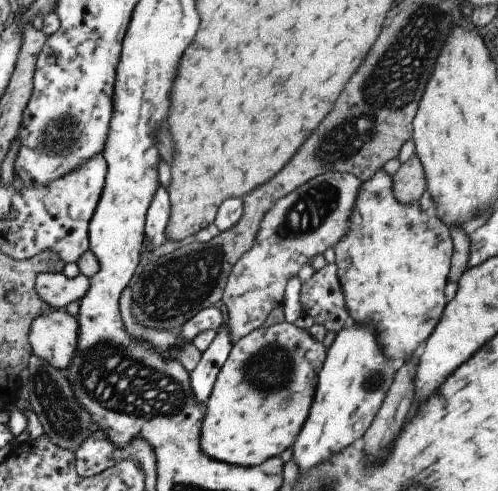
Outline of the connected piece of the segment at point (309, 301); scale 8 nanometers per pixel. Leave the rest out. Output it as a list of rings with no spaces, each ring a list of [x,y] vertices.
[[[335,262],[327,263],[321,269],[315,271],[307,281],[301,283],[299,304],[302,315],[309,315],[314,323],[324,325],[325,329],[332,331],[332,333],[336,333],[349,322],[349,315],[345,308],[343,293],[337,278]]]

